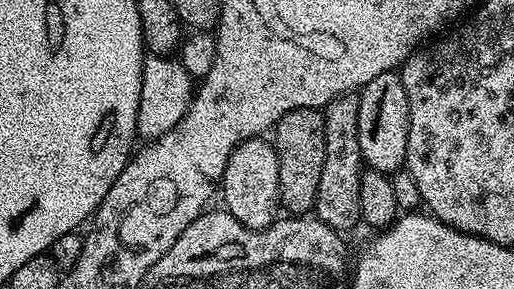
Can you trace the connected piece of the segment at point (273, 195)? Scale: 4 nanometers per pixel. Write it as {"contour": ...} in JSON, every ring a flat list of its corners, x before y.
{"contour":[[261,135,246,139,231,153,226,163,226,171,218,186,224,192,223,208,244,229,268,229,277,220,276,208,281,208,279,187,279,157,273,142]]}

